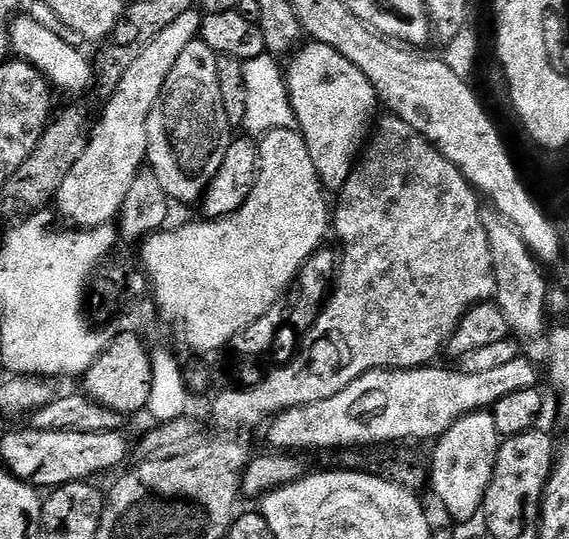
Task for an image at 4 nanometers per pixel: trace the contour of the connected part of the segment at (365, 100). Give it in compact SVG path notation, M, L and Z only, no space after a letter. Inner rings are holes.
M319 43L306 45L286 65L288 98L296 112L298 132L304 137L310 159L314 159L321 186L328 191L339 191L350 179L373 128L376 105L378 109L376 88L357 65L334 47Z

